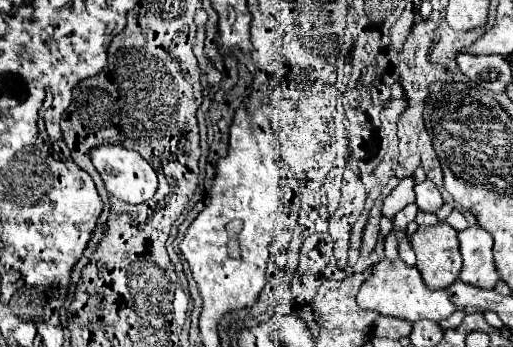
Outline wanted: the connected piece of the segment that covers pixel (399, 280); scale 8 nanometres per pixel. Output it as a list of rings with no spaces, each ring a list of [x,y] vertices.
[[[403,259],[395,261],[379,261],[373,269],[373,275],[363,283],[363,287],[357,293],[357,303],[361,309],[373,309],[379,311],[381,315],[405,319],[405,321],[419,321],[419,319],[429,319],[429,321],[441,321],[447,319],[457,307],[451,303],[449,293],[445,289],[431,291],[423,279],[417,267],[407,267]]]

